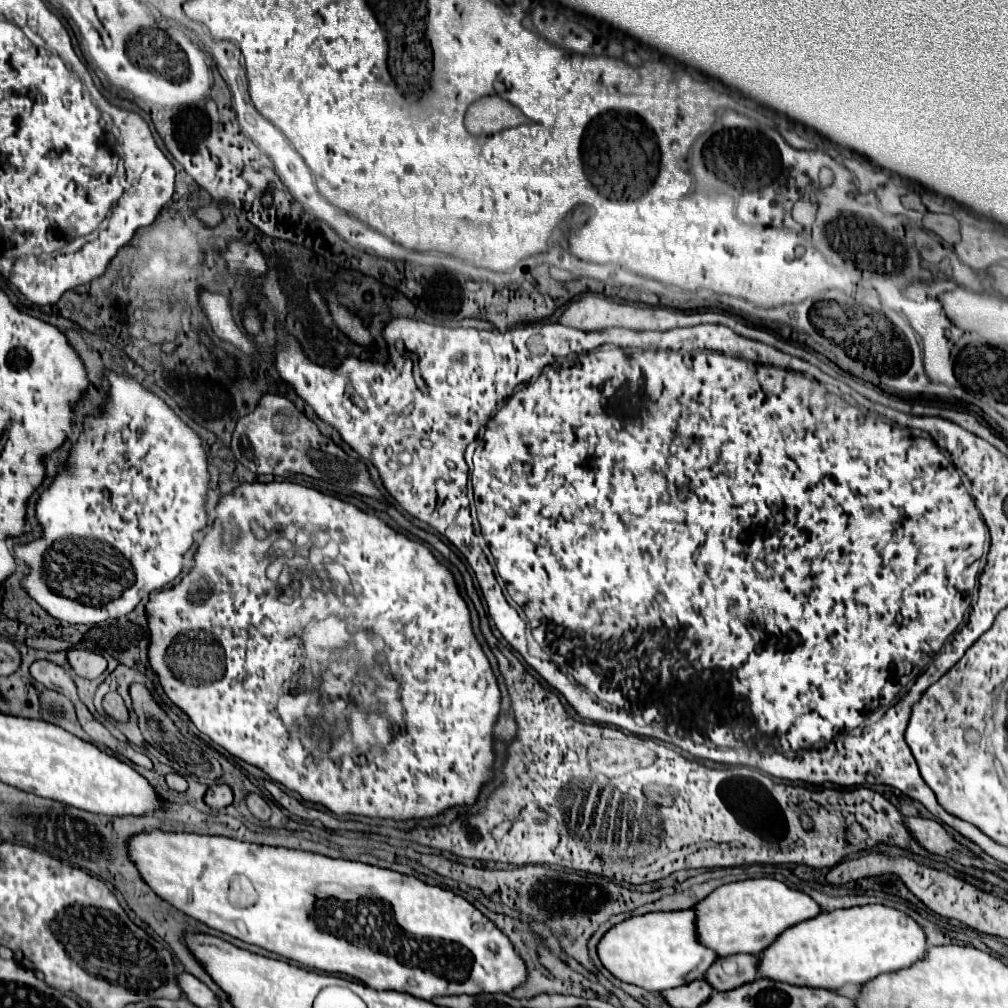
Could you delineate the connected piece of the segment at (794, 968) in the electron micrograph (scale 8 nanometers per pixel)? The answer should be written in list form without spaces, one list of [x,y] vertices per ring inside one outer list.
[[[862,905],[862,907],[820,913],[816,919],[804,921],[792,927],[792,931],[784,931],[778,943],[772,943],[772,947],[762,953],[760,973],[768,975],[770,979],[780,979],[786,983],[828,987],[838,991],[846,983],[868,983],[870,979],[882,973],[894,973],[912,967],[912,963],[922,961],[926,957],[926,951],[928,951],[926,933],[912,917],[886,905]]]

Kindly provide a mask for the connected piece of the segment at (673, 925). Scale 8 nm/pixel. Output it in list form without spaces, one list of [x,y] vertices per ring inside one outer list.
[[[694,909],[630,917],[602,937],[598,955],[614,977],[634,983],[646,991],[666,991],[696,979],[704,979],[710,965],[718,959],[718,953],[702,945],[698,939]]]

